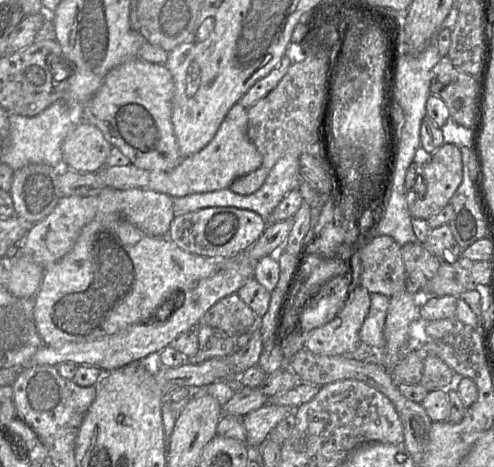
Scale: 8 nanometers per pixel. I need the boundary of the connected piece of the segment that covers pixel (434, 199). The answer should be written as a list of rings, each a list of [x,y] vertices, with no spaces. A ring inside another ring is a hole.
[[[443,143],[423,166],[425,193],[422,197],[409,201],[412,218],[427,220],[446,206],[463,179],[461,149],[456,144]]]

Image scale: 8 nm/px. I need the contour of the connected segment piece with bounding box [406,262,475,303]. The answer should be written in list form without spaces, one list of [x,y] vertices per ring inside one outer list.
[[[441,262],[437,274],[429,283],[429,292],[420,292],[409,280],[407,281],[406,290],[420,303],[420,301],[430,296],[453,295],[458,297],[474,287],[470,270],[458,264]]]

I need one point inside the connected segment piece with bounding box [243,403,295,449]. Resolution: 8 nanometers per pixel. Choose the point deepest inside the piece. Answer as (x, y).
(259, 423)

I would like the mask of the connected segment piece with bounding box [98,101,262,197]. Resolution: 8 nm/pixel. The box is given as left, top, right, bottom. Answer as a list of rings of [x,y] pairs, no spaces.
[[[238,101],[228,111],[213,139],[199,152],[183,158],[175,168],[169,171],[149,171],[130,164],[105,166],[98,174],[110,188],[142,188],[165,193],[171,197],[229,188],[236,179],[255,171],[262,164],[262,155],[249,140],[247,127],[247,109]]]

